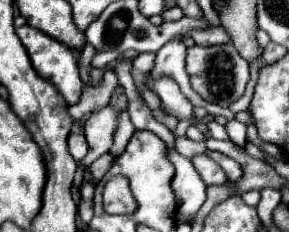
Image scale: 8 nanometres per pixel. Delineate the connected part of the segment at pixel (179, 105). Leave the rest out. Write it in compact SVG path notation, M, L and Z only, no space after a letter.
M148 77L148 87L152 91L156 91L162 99L162 109L166 111L166 115L176 117L178 121L194 121L194 111L192 105L188 103L188 99L180 93L178 85L172 79L158 79L158 81L150 81Z

